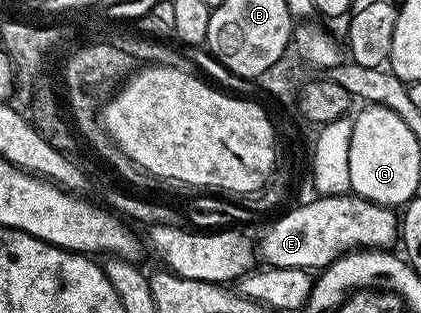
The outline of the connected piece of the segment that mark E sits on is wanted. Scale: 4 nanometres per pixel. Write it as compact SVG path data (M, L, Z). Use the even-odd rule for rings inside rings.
M348 193L343 196L316 196L313 201L303 203L281 216L259 241L259 255L262 262L277 268L299 268L319 271L345 252L358 248L388 248L399 237L398 214L388 206L377 205L365 197Z

